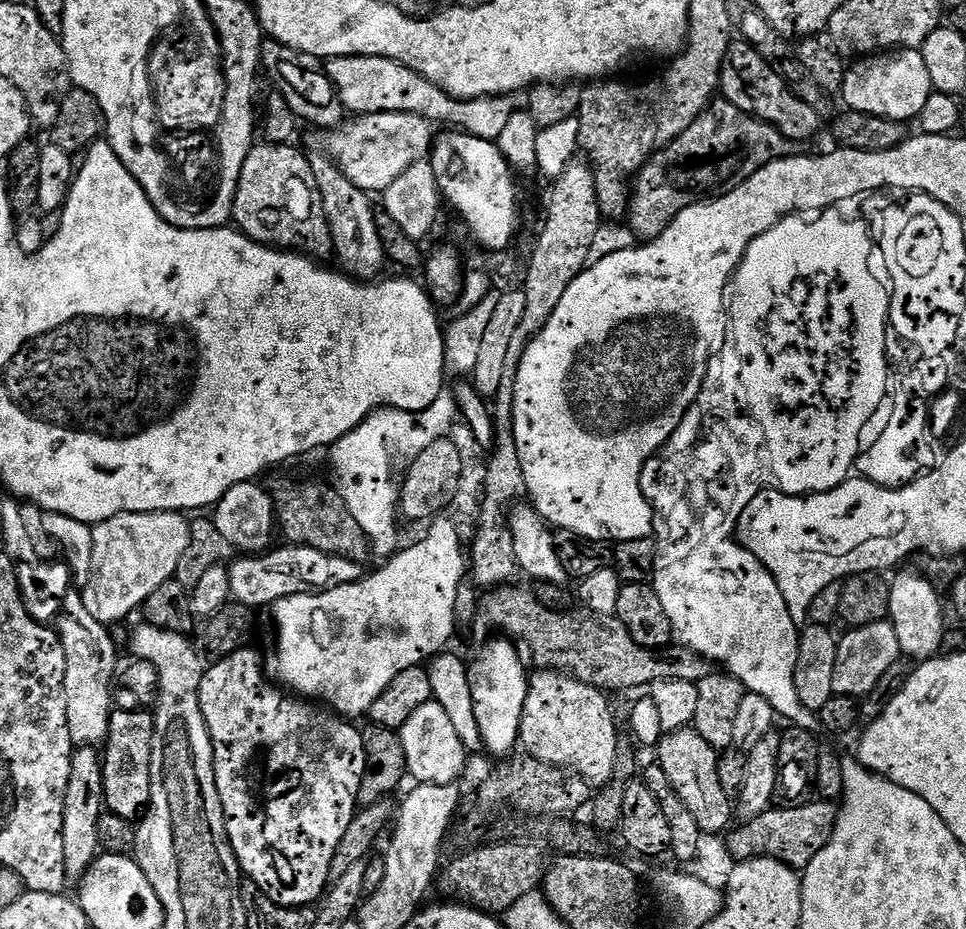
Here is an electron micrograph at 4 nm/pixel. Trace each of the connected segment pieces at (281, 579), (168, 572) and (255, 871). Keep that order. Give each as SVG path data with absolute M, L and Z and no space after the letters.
M283 547L265 551L263 554L248 554L231 561L228 577L232 591L231 599L235 603L263 610L264 607L267 609L269 606L275 606L284 596L297 596L307 592L329 592L338 590L338 586L350 586L362 579L361 565L354 563L350 558L331 556L313 548Z
M123 512L114 518L106 519L92 529L94 538L91 576L82 588L84 604L91 616L98 622L113 626L114 623L128 617L132 611L143 604L163 582L176 575L179 559L190 542L191 521L180 512Z
M255 647L243 648L226 658L215 661L205 671L202 678L200 705L202 706L202 714L206 718L208 733L212 739L214 774L216 775L216 785L218 786L218 794L224 811L226 830L229 838L232 839L232 849L236 855L237 862L240 863L241 873L247 879L249 876L252 879L251 883L259 888L265 896L269 896L276 904L281 904L287 908L303 908L315 905L325 895L332 876L332 863L334 862L334 854L338 850L338 842L342 842L342 834L346 834L350 822L358 811L356 799L360 789L360 779L364 777L364 767L366 766L364 738L361 729L359 727L356 729L352 725L355 723L349 722L347 719L341 718L339 715L309 702L307 699L297 698L295 695L281 690L273 683L270 676L270 681L268 681L268 676L264 673L264 664L260 661L260 656L256 651Z

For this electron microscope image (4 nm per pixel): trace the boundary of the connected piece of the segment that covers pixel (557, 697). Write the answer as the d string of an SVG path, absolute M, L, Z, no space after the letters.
M536 670L531 673L526 694L526 706L522 710L522 726L519 743L524 744L523 751L531 759L541 764L550 764L554 768L563 769L564 764L576 760L572 764L573 773L579 774L592 786L603 786L612 781L612 771L616 755L620 749L621 737L616 736L616 720L612 717L612 708L601 689L569 676L567 672L555 670Z

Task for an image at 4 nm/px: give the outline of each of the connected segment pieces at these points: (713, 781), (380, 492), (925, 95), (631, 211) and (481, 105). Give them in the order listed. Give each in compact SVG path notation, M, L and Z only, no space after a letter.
M689 726L661 736L658 751L660 769L664 771L666 778L670 778L670 786L674 786L678 798L686 802L686 807L697 820L701 833L727 833L733 823L731 820L732 812L734 816L734 800L726 794L726 790L722 790L722 782L718 782L720 757L717 749L712 748L706 738L696 733L695 727Z
M451 391L440 392L426 410L412 412L397 408L380 408L364 419L363 424L346 434L337 444L331 445L332 464L336 467L336 476L340 479L338 491L346 502L350 514L362 530L366 530L372 544L373 553L378 557L391 558L401 547L398 521L399 487L392 476L394 458L399 454L405 460L411 460L434 442L447 439L459 412L456 399Z
M897 48L869 54L853 64L856 65L845 71L842 89L842 97L848 103L845 105L851 111L874 114L887 120L912 122L919 117L922 106L933 94L929 75L925 72L925 62L915 48Z
M709 103L689 128L682 130L682 134L678 134L665 148L659 148L636 173L630 188L626 227L634 233L637 241L647 242L658 238L668 229L670 222L674 222L674 218L682 214L682 210L733 192L739 184L747 182L757 170L770 162L784 160L788 156L802 156L809 151L809 141L786 138L764 120L746 114L730 103L716 103Z
M334 56L327 61L326 71L336 87L340 103L352 114L378 114L379 112L409 112L440 126L467 132L480 140L495 141L502 126L512 117L514 108L504 98L483 96L477 100L455 100L441 88L435 88L414 70L387 58L377 56Z

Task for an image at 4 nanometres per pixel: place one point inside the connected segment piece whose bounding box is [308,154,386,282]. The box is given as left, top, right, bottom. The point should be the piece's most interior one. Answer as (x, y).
(349, 213)

